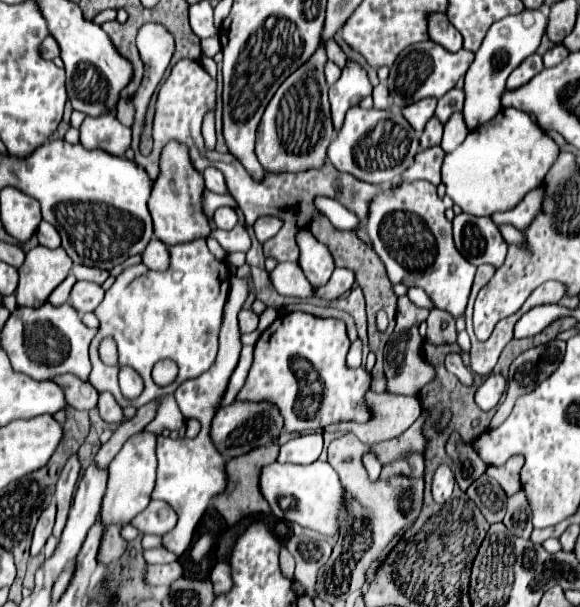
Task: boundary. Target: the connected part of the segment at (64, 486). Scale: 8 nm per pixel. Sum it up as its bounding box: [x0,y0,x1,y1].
[54,456,80,540]

